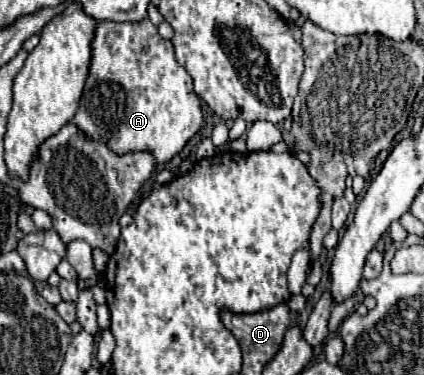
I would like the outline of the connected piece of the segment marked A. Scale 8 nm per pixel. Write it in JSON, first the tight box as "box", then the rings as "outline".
{"box":[70,18,202,164],"outline":[[[146,18],[140,22],[100,22],[92,42],[92,66],[76,116],[70,120],[92,138],[104,138],[116,154],[150,150],[158,164],[176,156],[202,128],[200,98],[192,90],[190,74],[176,62],[170,40],[158,36],[158,28]]]}

